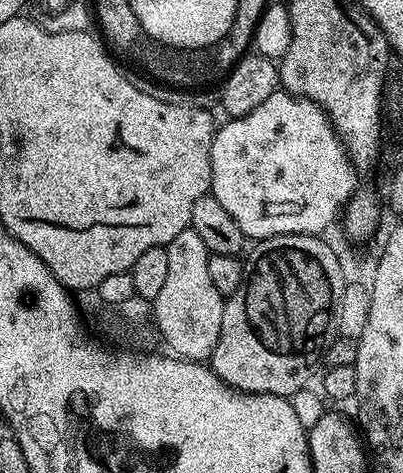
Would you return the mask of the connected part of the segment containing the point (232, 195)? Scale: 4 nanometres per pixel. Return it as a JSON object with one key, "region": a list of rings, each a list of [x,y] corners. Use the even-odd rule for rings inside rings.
{"region":[[[279,90],[252,112],[230,118],[219,125],[212,140],[212,195],[224,206],[247,239],[261,240],[276,235],[321,235],[336,222],[352,196],[352,167],[328,117],[313,103]]]}

